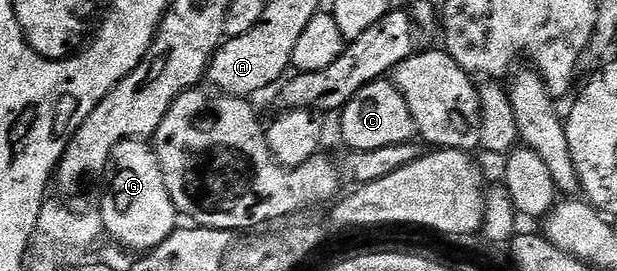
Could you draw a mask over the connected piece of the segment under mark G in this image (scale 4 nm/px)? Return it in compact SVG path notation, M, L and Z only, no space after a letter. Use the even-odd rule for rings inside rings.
M147 140L123 141L114 147L110 168L107 170L108 190L104 202L98 205L104 220L104 232L128 249L147 251L158 247L178 227L178 214L166 191L162 167L155 148Z

